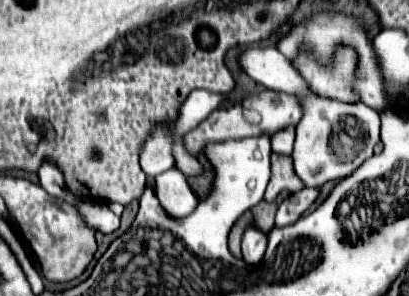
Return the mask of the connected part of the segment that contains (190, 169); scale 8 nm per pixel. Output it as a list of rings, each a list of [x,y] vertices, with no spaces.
[[[176,139],[174,143],[174,155],[176,155],[176,167],[186,173],[186,175],[202,175],[204,167],[200,165],[200,161],[196,157],[190,157],[184,147],[182,147],[182,139]]]

